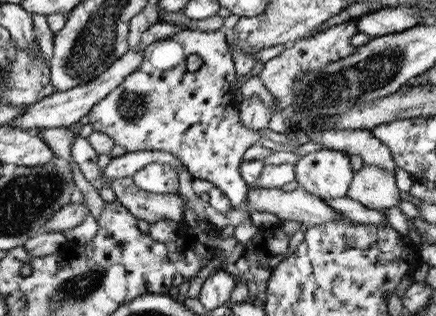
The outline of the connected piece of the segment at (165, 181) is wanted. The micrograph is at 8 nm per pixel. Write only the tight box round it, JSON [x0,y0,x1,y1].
[131,162,177,194]

